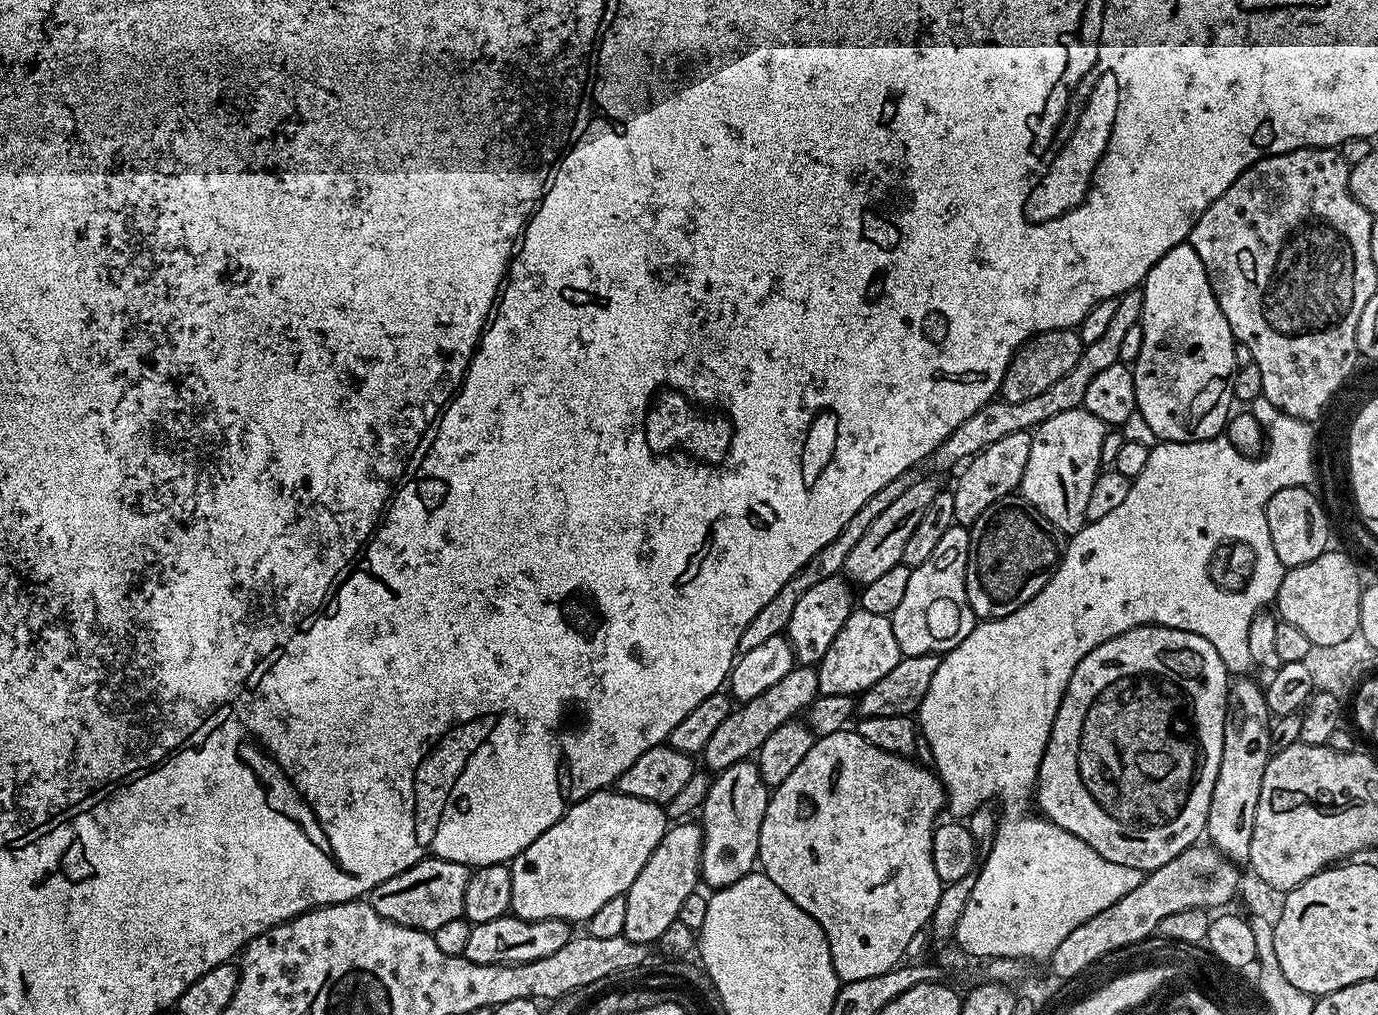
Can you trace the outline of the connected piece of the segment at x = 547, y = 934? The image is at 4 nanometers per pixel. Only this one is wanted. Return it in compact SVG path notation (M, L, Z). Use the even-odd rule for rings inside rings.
M515 914L499 916L494 922L471 925L463 957L475 964L525 964L562 950L573 938L572 928L567 920L524 920Z

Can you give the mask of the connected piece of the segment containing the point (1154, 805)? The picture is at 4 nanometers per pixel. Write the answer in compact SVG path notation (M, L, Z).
M1179 626L1168 627L1131 628L1121 636L1103 640L1098 647L1090 650L1090 654L1086 654L1086 658L1082 658L1082 662L1078 662L1068 688L1064 691L1060 709L1056 711L1048 744L1040 757L1040 774L1034 793L1035 803L1045 812L1041 813L1051 823L1086 842L1098 854L1102 854L1102 858L1115 864L1130 866L1141 874L1166 866L1166 862L1178 858L1178 854L1199 841L1196 840L1199 836L1205 835L1214 782L1218 778L1218 766L1222 762L1224 726L1228 719L1230 673L1218 650L1214 650L1214 646L1205 636L1199 636L1196 632L1185 632Z

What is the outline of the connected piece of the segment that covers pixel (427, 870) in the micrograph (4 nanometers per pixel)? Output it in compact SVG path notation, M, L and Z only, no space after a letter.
M429 858L379 884L370 894L370 903L379 916L390 922L434 933L446 922L463 917L469 875L467 864Z

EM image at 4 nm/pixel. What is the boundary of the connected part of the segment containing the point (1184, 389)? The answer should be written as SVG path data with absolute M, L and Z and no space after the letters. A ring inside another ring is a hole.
M1185 242L1174 246L1146 274L1142 285L1142 350L1136 363L1131 365L1136 391L1136 410L1160 442L1185 444L1209 440L1225 431L1224 423L1228 420L1228 411L1234 407L1232 391L1237 372L1234 362L1234 346L1238 343L1226 322L1226 314L1218 306L1218 298L1210 286L1206 266Z

